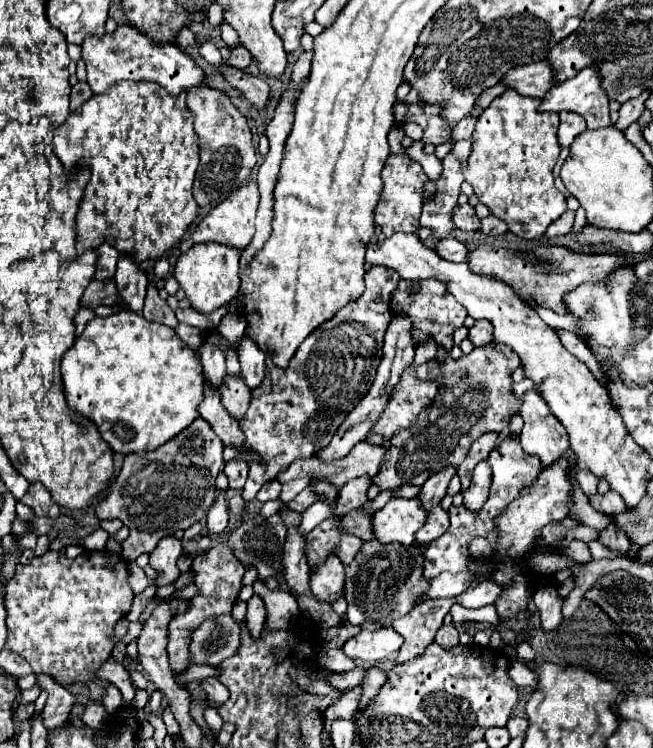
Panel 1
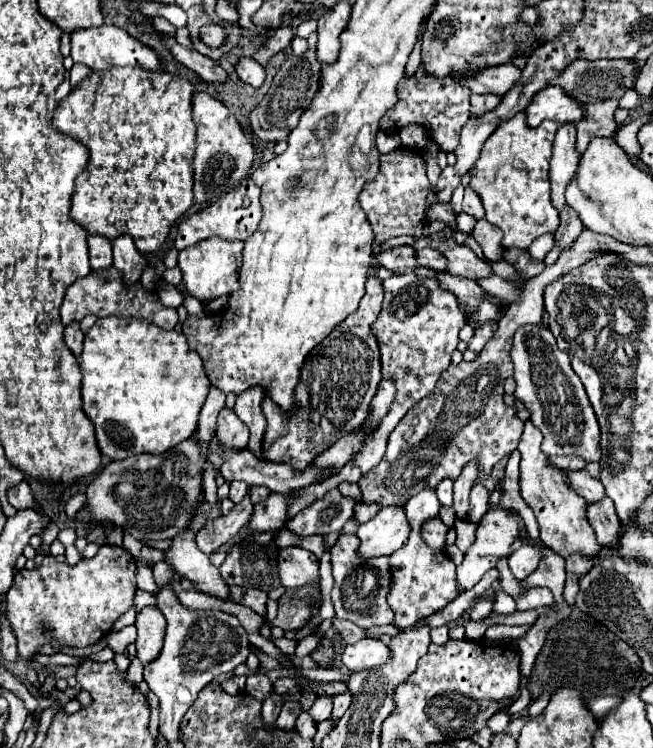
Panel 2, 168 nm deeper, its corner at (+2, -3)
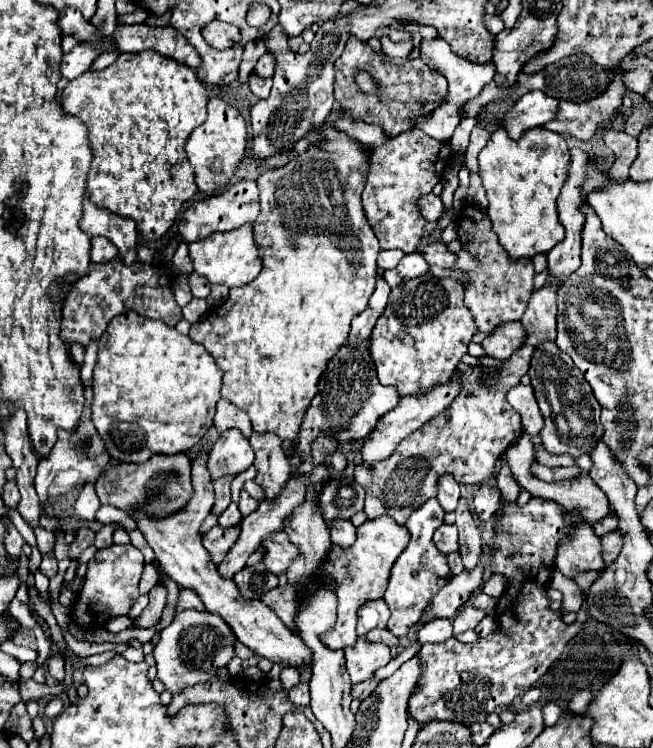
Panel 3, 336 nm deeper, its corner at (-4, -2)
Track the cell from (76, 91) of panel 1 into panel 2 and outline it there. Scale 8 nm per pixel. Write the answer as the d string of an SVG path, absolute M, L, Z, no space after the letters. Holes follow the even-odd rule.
M76 63L72 69L70 69L70 83L72 83L72 89L76 89L86 77L90 75L90 69L82 63Z

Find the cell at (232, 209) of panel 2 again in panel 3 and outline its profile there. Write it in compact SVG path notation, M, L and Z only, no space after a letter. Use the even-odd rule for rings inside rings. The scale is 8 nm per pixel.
M242 180L242 182L236 182L234 186L230 186L222 194L192 202L182 212L182 218L180 218L180 224L178 224L178 232L184 238L184 242L190 244L190 242L202 240L202 238L206 238L206 236L210 236L214 232L228 232L228 230L234 230L234 228L246 224L246 222L254 222L258 212L260 212L258 186L252 180Z

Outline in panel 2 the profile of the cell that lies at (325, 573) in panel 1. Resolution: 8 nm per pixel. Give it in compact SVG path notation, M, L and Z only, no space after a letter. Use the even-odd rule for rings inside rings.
M286 547L278 555L278 573L286 589L320 583L320 561L302 547Z

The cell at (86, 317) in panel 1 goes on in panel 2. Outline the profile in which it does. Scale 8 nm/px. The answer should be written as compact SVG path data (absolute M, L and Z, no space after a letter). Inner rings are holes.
M78 323L66 327L66 331L64 331L64 341L66 341L66 345L74 351L76 357L78 357L80 351L82 351L82 339L84 339L84 335L82 335Z

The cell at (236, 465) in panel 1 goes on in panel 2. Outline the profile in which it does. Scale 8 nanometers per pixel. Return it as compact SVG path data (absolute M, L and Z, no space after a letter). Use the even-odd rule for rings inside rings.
M232 481L230 483L230 499L234 501L234 503L240 503L242 501L242 497L246 495L246 489L248 489L248 485L244 483L244 481Z

